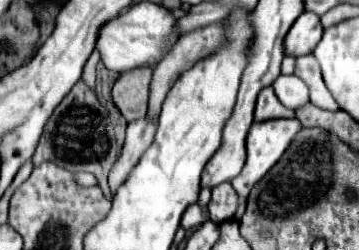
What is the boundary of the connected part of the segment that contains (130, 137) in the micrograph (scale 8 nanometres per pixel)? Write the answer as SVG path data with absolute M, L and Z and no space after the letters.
M149 117L137 119L127 125L127 137L125 137L123 151L109 173L109 187L111 187L113 195L127 181L127 175L131 175L131 171L135 169L135 163L141 159L143 151L151 145L155 129L157 129L157 125Z

